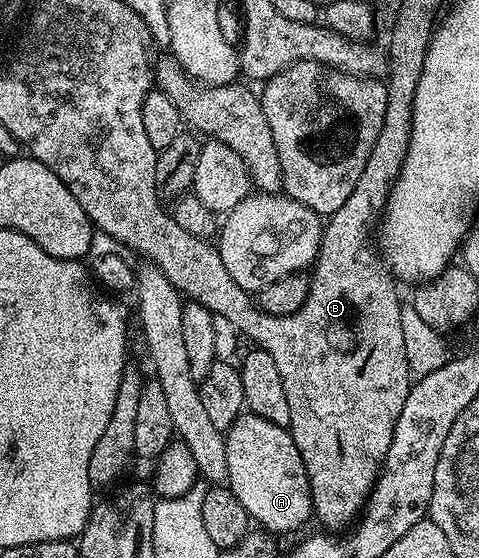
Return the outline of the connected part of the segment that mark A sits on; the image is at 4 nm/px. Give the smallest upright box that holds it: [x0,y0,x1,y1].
[225,412,313,532]

